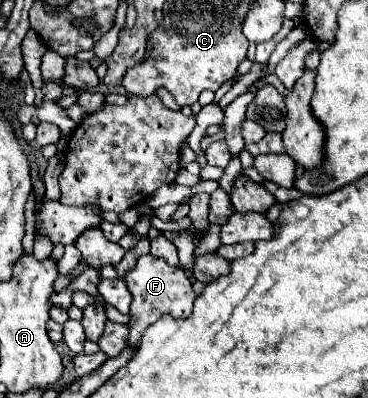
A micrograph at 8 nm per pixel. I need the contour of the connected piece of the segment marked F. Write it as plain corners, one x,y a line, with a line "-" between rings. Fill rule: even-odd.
143,255
135,269
131,269
125,275
125,283
133,295
133,303
131,303
131,331
127,341
129,343
137,343
143,335
143,331
153,325
159,317
163,315
173,315
175,319
191,313
193,301
195,301
195,291
191,287
191,279
187,277
187,273
181,267
171,267
167,265
163,259
155,259
153,255

